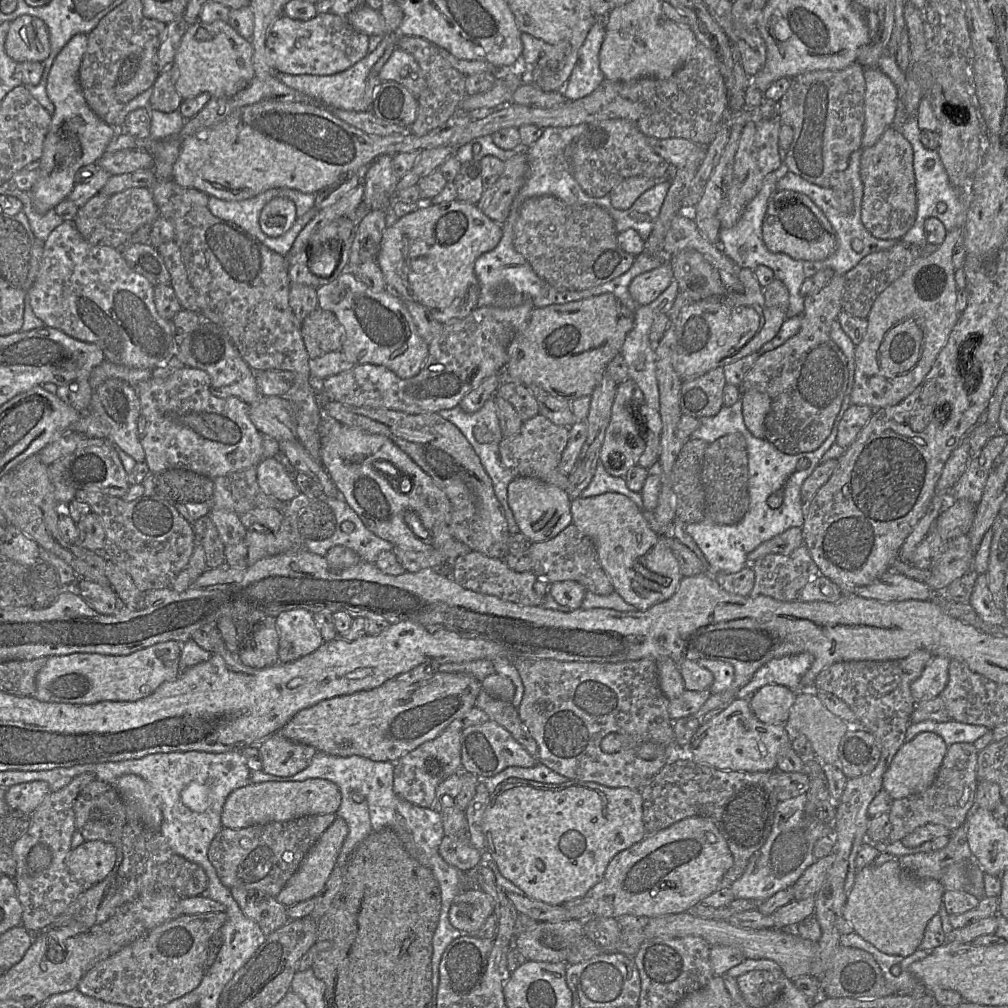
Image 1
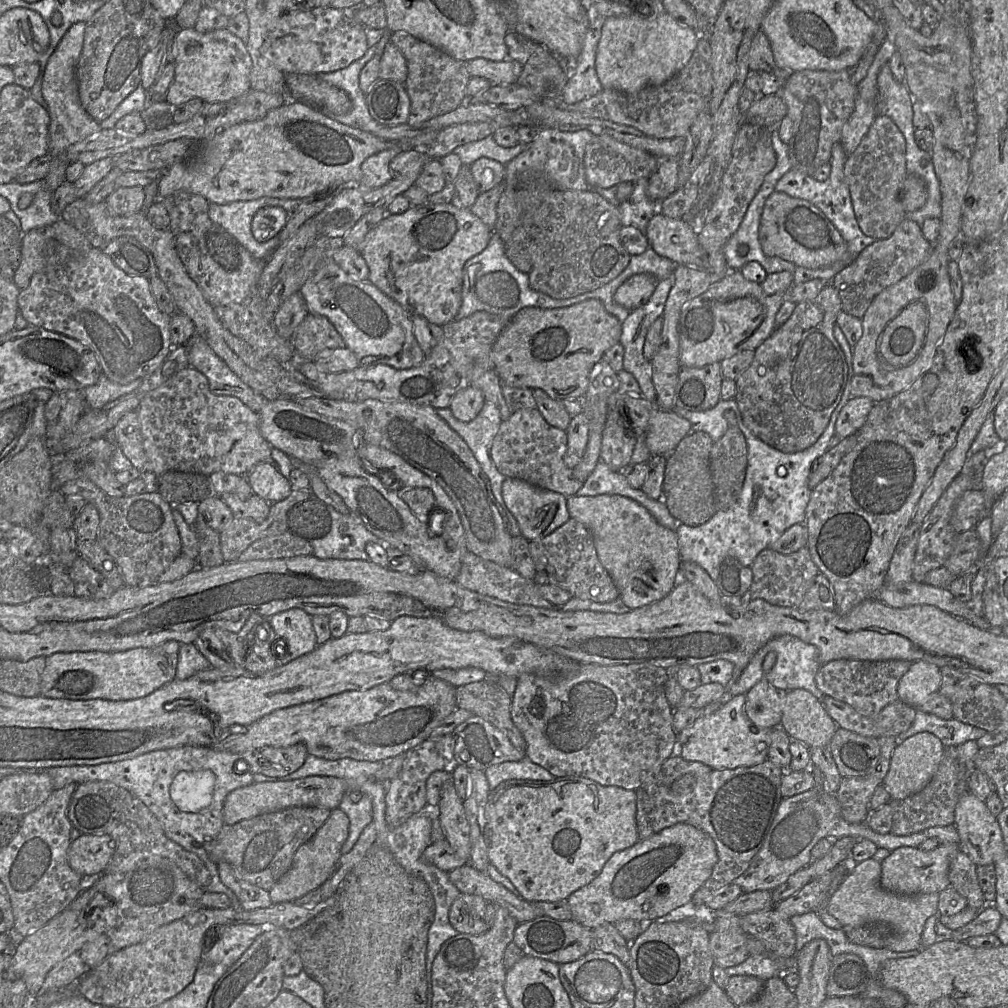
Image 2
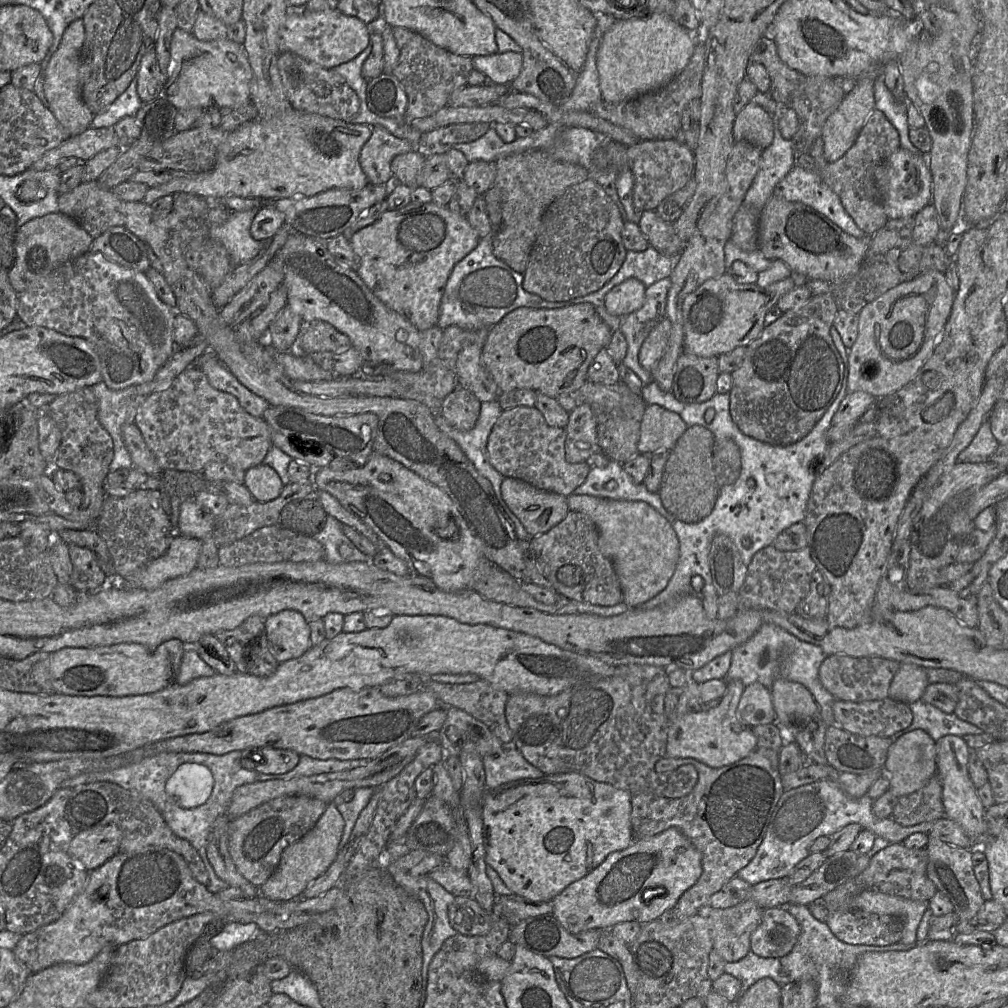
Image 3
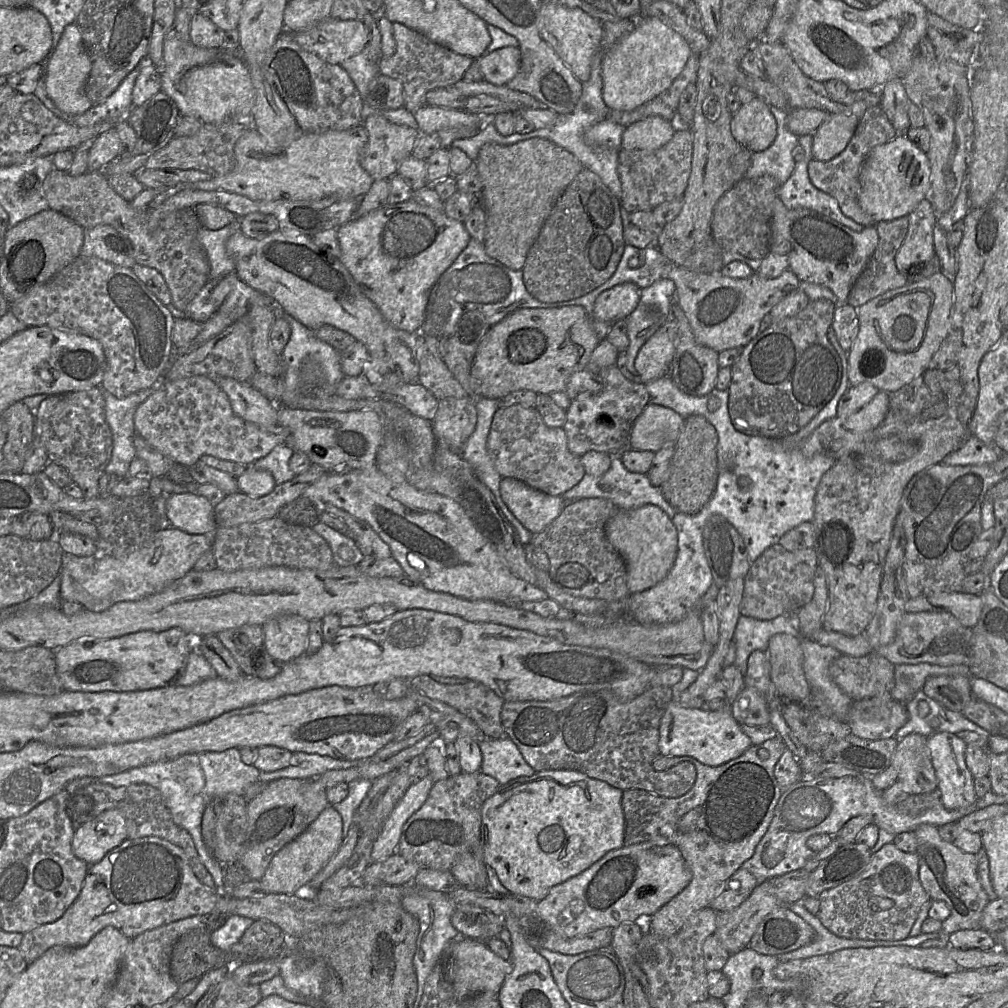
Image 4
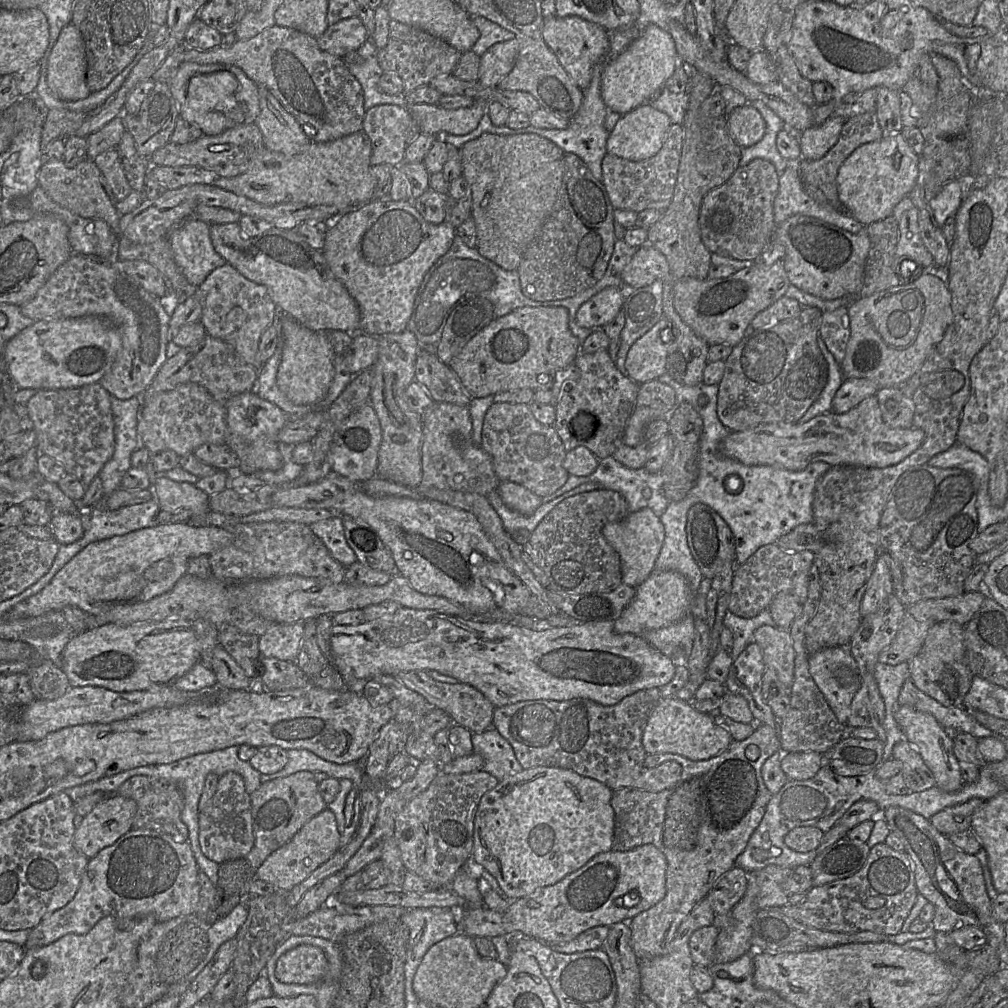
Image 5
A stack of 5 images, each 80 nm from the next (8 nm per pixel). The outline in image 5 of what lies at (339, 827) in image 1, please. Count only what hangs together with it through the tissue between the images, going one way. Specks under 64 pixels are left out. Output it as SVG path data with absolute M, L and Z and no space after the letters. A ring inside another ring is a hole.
M326 808L308 820L287 843L271 853L256 870L256 877L271 883L278 892L289 892L328 861L340 847L341 835L335 815Z

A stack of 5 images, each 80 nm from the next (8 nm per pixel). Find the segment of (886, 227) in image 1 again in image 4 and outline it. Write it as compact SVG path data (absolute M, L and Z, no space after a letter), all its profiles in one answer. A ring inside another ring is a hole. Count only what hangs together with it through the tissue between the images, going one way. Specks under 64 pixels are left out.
M880 105L869 107L861 117L851 140L840 154L828 161L815 159L809 161L808 175L811 183L816 188L834 197L844 215L863 227L874 226L878 222L874 222L859 204L859 172L865 158L874 147L885 144L896 136L897 131L886 117Z

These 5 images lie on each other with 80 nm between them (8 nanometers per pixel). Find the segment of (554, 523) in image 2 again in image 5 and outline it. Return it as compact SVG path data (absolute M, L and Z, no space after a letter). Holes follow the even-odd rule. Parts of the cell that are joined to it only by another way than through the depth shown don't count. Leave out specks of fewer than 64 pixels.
M500 481L498 493L505 505L525 516L532 515L543 503L552 500L552 495L538 496L526 487L510 481Z

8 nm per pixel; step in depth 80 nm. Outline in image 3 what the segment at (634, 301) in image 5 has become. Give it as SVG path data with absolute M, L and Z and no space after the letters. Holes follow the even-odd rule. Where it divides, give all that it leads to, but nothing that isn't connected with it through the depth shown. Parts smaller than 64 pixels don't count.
M668 277L647 287L643 306L624 317L619 329L628 346L622 363L638 376L643 385L649 384L653 377L652 372L640 365L639 351L652 329L666 317L667 296L671 285L672 281Z

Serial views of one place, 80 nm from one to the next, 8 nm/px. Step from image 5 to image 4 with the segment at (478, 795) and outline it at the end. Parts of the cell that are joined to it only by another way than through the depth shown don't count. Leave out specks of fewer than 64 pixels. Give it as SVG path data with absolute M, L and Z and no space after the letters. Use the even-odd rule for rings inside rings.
M481 770L434 782L424 804L404 824L396 853L420 868L450 871L461 854L469 850L473 853L479 843L483 804L499 785Z

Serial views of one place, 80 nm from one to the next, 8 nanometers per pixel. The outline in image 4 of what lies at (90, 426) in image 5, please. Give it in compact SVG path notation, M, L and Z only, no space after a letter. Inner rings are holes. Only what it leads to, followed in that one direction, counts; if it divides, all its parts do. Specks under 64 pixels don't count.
M95 386L88 389L83 389L74 392L47 396L34 411L35 414L35 436L39 436L44 443L50 462L58 464L66 468L72 476L73 481L82 489L85 499L94 499L100 497L99 494L99 479L105 473L105 468L108 465L113 451L112 432L106 420L105 400L102 394L101 386Z

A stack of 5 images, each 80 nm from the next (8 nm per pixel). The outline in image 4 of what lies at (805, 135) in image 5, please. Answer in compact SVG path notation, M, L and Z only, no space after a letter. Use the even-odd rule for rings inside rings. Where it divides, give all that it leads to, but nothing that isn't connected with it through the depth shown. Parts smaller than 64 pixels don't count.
M859 100L848 106L845 111L831 114L812 135L813 158L828 161L840 154L851 140L868 108L865 101Z

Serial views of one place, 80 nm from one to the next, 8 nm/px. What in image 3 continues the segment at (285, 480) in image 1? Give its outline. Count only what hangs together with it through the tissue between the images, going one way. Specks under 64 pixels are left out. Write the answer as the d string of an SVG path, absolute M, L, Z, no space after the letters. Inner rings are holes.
M265 464L246 470L243 485L258 502L269 502L276 499L284 487L278 473Z

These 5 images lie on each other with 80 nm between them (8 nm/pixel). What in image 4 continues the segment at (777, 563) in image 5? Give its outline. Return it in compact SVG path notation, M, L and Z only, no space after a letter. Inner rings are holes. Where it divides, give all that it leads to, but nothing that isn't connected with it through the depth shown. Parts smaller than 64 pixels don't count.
M779 544L768 547L751 563L744 577L744 589L739 606L740 615L771 620L795 613L813 597L817 565L817 555L813 548L790 552Z

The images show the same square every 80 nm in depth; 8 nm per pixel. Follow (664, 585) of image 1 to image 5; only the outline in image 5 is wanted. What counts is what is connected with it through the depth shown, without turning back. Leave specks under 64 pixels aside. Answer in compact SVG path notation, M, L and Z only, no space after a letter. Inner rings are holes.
M643 508L622 521L607 524L603 535L620 555L623 583L634 588L640 586L653 572L663 545L665 529L660 516L650 508Z

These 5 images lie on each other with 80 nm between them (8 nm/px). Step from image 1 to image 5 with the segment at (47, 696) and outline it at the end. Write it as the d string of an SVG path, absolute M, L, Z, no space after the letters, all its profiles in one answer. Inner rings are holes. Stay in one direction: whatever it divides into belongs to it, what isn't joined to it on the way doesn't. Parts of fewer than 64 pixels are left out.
M172 618L133 625L104 624L89 627L69 640L62 654L62 671L71 687L94 686L113 692L158 691L173 686L200 662L199 642L191 621Z

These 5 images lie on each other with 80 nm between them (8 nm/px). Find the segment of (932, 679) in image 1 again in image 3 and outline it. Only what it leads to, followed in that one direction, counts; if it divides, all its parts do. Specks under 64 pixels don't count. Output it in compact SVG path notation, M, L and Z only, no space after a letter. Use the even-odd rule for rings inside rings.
M901 664L889 689L889 697L910 704L922 698L930 684L926 668L912 664Z

